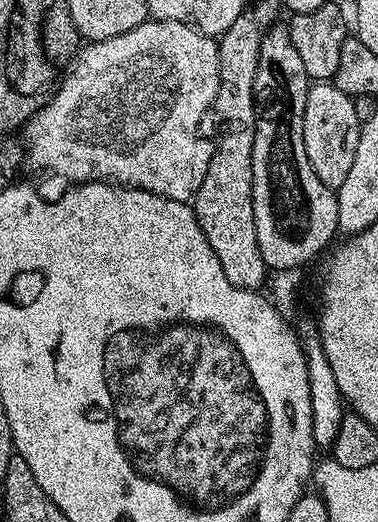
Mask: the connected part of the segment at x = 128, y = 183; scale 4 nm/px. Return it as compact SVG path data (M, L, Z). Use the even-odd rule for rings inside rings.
M148 20L132 32L124 32L120 36L112 36L103 42L92 42L79 49L73 62L69 63L64 77L57 83L56 89L50 95L50 101L32 115L24 127L24 158L34 170L43 170L47 178L40 185L40 193L47 200L57 200L65 194L71 184L83 182L109 182L116 186L126 186L130 190L147 190L177 202L189 203L206 175L205 165L198 166L198 153L201 152L202 138L198 129L202 126L202 117L213 107L216 100L216 88L220 84L220 56L218 43L213 37L202 34L188 23L178 23L172 20Z

